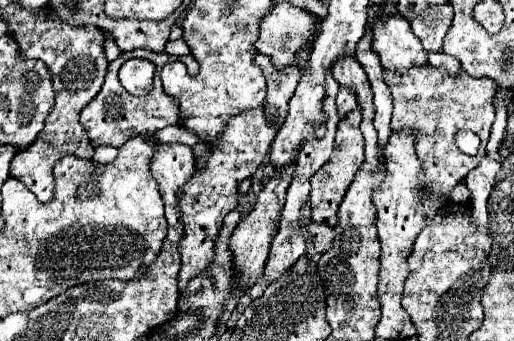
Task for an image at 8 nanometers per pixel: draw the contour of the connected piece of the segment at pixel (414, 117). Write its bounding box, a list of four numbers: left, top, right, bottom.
[383,63,497,201]

